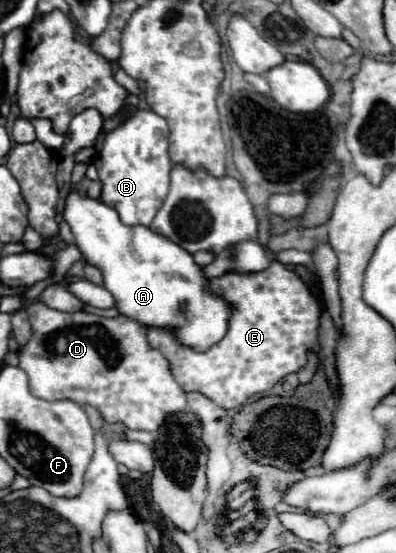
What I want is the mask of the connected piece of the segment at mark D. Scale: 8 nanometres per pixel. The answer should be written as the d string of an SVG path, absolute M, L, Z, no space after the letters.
M40 302L30 304L26 312L32 324L32 338L28 344L20 348L20 354L28 358L20 360L20 368L28 374L30 390L34 396L42 400L70 398L80 406L90 404L100 410L106 424L122 422L130 430L148 430L148 432L158 432L168 416L184 411L190 412L188 410L190 392L186 394L176 384L168 360L160 352L148 346L144 328L136 320L130 320L126 316L102 318L96 314L88 314L84 310L58 312Z

